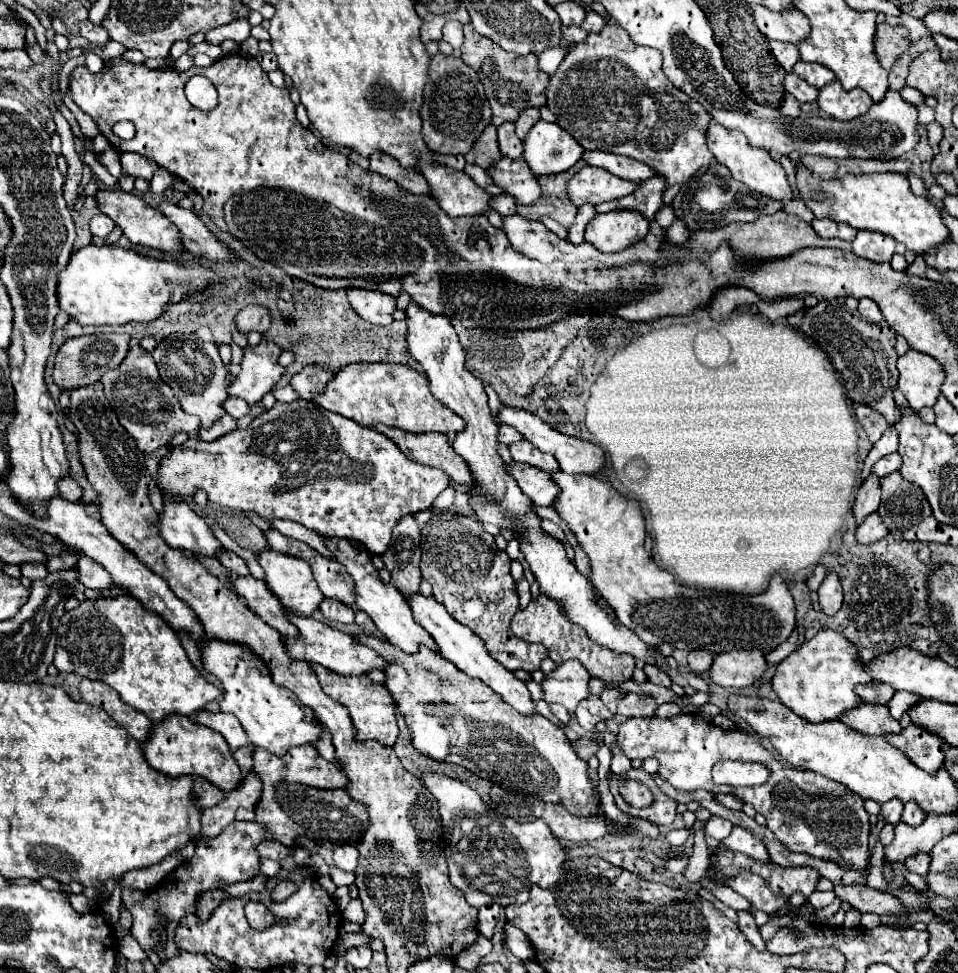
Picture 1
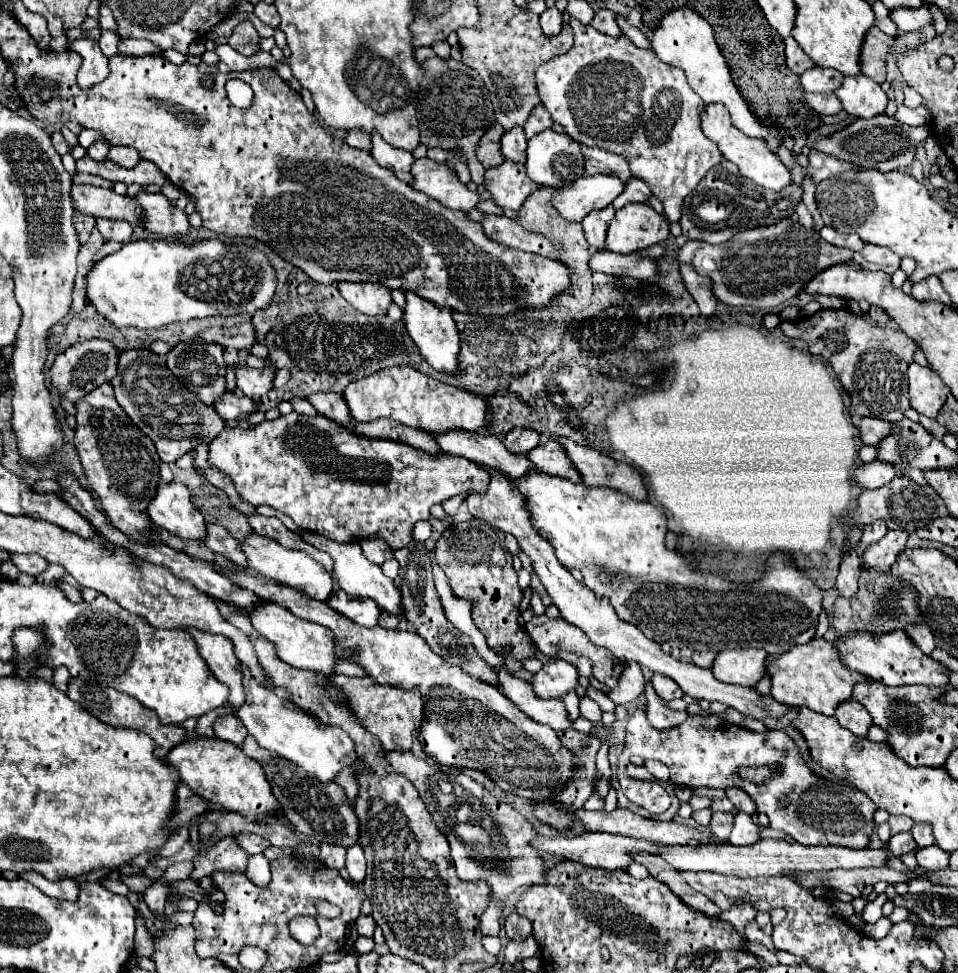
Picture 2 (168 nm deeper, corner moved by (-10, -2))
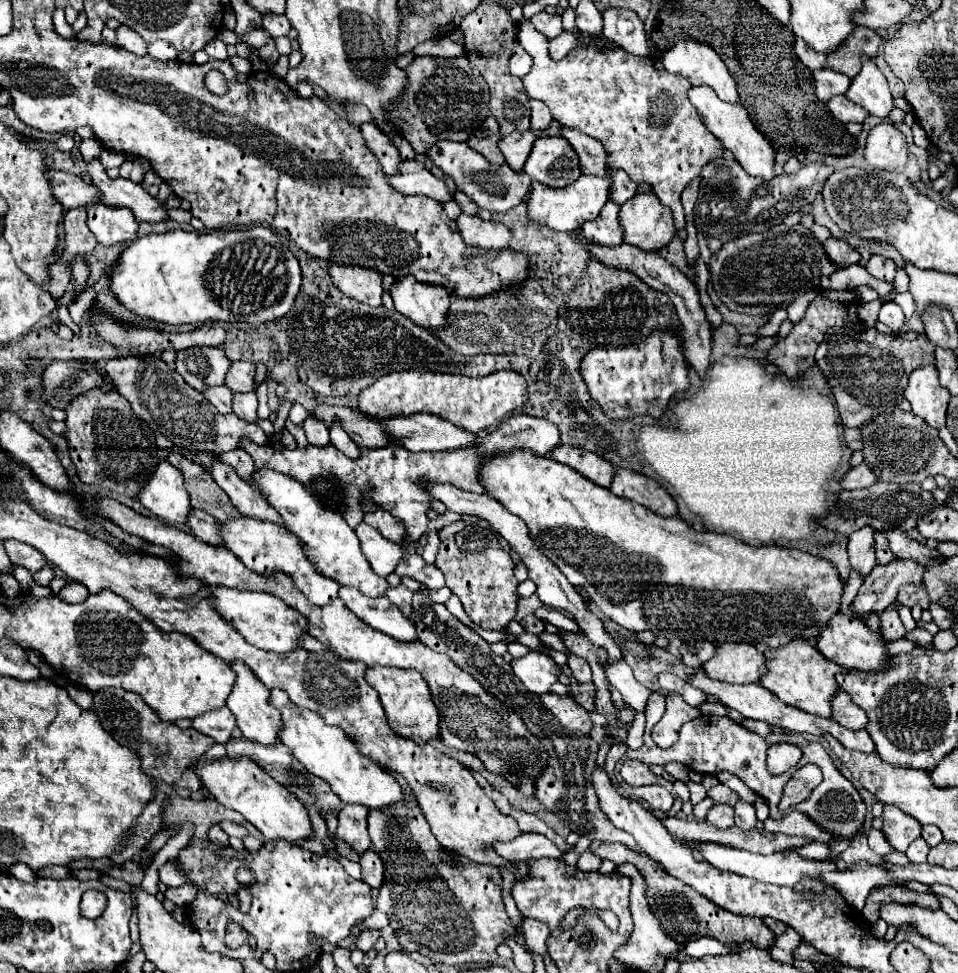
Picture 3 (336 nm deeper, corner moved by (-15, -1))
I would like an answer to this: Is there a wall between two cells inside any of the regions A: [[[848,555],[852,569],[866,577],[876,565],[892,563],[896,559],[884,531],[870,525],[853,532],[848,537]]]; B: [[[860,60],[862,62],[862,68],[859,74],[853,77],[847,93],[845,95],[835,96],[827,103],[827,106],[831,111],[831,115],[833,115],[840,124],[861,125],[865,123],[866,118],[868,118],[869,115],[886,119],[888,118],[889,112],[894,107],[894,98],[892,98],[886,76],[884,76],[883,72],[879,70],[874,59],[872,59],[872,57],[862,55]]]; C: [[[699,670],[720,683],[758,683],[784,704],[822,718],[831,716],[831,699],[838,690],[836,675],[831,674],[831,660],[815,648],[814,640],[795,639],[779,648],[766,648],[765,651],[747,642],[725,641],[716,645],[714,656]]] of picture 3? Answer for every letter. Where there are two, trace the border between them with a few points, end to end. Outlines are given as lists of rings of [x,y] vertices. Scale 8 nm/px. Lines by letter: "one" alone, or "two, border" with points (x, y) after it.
A: two, border (875, 530), (873, 534), (873, 547), (877, 564)
B: two, border (844, 95), (858, 103), (870, 114)
C: two, border (762, 651), (765, 672), (758, 682)

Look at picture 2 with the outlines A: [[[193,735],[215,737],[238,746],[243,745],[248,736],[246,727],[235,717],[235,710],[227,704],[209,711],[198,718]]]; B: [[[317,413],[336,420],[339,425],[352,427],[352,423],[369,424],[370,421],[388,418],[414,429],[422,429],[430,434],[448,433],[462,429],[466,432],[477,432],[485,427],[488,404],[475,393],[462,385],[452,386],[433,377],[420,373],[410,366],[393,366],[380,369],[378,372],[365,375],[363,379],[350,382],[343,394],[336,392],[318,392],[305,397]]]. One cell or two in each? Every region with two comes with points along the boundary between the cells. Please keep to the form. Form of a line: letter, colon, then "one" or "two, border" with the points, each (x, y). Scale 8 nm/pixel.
A: two, border (234, 714), (223, 713), (213, 723), (212, 732), (215, 735)
B: two, border (343, 394), (342, 397), (352, 421)

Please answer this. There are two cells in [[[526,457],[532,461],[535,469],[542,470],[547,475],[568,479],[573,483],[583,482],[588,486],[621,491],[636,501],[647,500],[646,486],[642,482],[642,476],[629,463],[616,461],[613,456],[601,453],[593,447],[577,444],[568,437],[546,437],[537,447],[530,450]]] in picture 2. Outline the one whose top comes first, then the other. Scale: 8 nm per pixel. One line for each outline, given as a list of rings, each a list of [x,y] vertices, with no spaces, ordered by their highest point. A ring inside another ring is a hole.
[[[555,436],[554,439],[564,448],[584,485],[621,491],[636,501],[647,500],[642,476],[629,463],[616,461],[613,456],[601,453],[593,447],[577,444],[568,437]]]
[[[546,437],[526,457],[532,461],[535,469],[542,470],[547,475],[568,479],[573,483],[581,482],[581,475],[554,438]]]

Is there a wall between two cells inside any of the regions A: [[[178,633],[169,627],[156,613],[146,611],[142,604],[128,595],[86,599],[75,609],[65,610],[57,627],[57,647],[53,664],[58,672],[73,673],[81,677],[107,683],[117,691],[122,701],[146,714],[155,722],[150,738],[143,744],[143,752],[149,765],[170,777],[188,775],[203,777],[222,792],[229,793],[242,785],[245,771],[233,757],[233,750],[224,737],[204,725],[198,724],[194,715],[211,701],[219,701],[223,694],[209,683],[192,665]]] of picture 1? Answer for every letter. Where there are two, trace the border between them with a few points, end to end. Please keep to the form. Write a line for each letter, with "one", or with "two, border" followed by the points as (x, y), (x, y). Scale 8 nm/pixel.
A: two, border (193, 717), (174, 713), (155, 722)

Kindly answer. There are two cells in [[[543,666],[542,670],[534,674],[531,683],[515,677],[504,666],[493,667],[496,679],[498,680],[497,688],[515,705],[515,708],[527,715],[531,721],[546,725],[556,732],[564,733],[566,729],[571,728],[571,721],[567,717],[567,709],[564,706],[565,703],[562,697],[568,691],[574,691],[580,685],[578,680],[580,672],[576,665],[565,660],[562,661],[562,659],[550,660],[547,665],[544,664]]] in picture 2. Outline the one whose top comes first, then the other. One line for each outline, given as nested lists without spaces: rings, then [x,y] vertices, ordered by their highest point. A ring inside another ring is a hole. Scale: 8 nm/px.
[[[553,659],[543,666],[531,682],[534,693],[542,699],[562,699],[568,691],[574,691],[580,685],[580,672],[573,663]]]
[[[498,666],[493,669],[498,680],[499,691],[531,721],[546,725],[556,732],[564,733],[566,729],[571,728],[563,699],[544,700],[534,693],[530,682],[515,677],[506,667]]]

